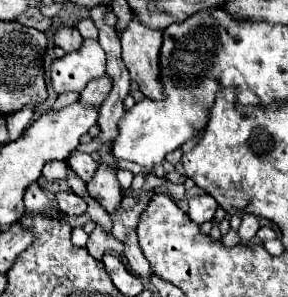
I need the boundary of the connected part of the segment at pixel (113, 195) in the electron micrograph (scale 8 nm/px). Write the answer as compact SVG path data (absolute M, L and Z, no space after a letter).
M103 163L97 167L93 179L87 183L87 189L89 189L89 195L95 201L99 201L103 209L107 209L107 213L111 213L123 199L121 185L117 181L117 171Z

